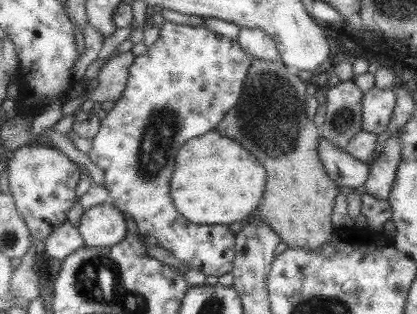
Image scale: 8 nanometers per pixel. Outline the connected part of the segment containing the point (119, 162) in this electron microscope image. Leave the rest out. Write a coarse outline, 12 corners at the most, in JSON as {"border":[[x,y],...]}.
{"border":[[165,21],[88,154],[111,202],[192,269],[238,233],[196,224],[182,147],[239,106],[255,57]]}

